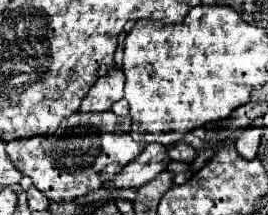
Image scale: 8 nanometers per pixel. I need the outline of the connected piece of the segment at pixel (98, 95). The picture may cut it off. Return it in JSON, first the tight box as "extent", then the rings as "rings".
{"extent":[81,68,123,112],"rings":[[[113,68],[107,76],[99,78],[95,86],[85,94],[81,102],[81,112],[105,112],[111,110],[111,106],[123,98],[123,72],[119,68]]]}

